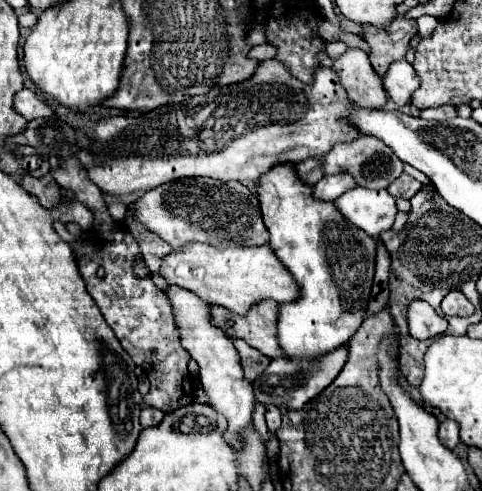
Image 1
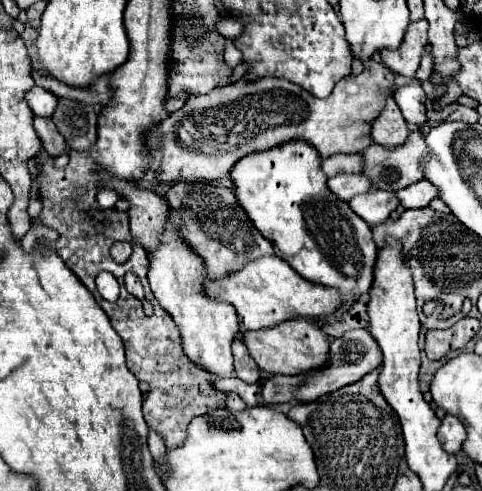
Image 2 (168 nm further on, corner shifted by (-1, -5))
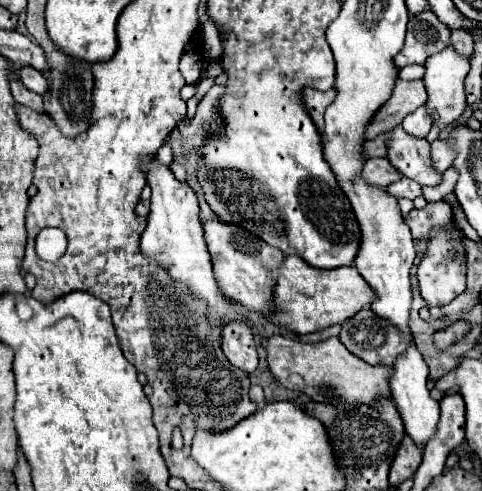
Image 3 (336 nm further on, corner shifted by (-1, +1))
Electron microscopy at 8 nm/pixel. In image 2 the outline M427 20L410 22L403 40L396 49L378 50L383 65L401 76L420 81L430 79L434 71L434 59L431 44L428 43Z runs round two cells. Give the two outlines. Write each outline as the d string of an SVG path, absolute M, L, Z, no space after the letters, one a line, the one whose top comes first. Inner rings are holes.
M424 19L410 22L399 47L378 50L383 65L394 76L399 74L410 79L416 78L422 52L428 43L428 26L429 23Z
M427 43L424 47L424 52L422 52L422 56L420 58L420 66L419 69L417 69L417 73L415 74L415 77L422 80L430 79L431 71L434 71L434 59L432 54L432 47L431 44Z

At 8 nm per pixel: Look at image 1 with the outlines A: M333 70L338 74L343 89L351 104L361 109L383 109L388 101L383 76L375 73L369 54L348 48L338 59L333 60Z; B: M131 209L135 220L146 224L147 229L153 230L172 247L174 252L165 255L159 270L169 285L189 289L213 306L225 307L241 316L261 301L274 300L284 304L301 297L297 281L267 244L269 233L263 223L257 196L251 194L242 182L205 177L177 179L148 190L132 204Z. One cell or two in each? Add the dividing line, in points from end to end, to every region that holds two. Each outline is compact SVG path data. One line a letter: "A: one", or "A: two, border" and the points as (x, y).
A: one
B: two, border (267, 244), (232, 244), (227, 247), (216, 247), (209, 243), (190, 241), (174, 251)

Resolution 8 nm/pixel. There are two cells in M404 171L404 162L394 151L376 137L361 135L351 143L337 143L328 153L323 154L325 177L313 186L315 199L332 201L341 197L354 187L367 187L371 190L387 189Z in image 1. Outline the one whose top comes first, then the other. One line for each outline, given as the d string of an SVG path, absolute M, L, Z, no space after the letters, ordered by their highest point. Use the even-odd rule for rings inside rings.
M363 134L351 143L337 143L330 152L323 154L325 175L350 173L350 176L354 176L357 186L371 190L387 189L403 171L404 162L394 154L394 151L384 141L370 135Z
M340 172L325 175L313 186L313 195L315 199L334 202L343 193L351 191L356 186L356 180L354 180L354 176L350 176L350 173Z

